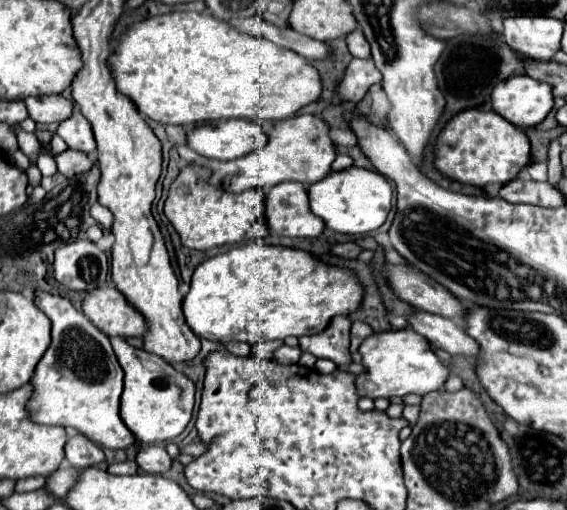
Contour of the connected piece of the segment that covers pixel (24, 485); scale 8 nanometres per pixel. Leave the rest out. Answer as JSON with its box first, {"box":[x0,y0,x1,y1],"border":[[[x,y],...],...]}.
{"box":[16,477,46,491],"border":[[[26,477],[26,479],[18,479],[16,481],[16,491],[36,491],[40,487],[44,487],[46,479],[44,477]]]}

